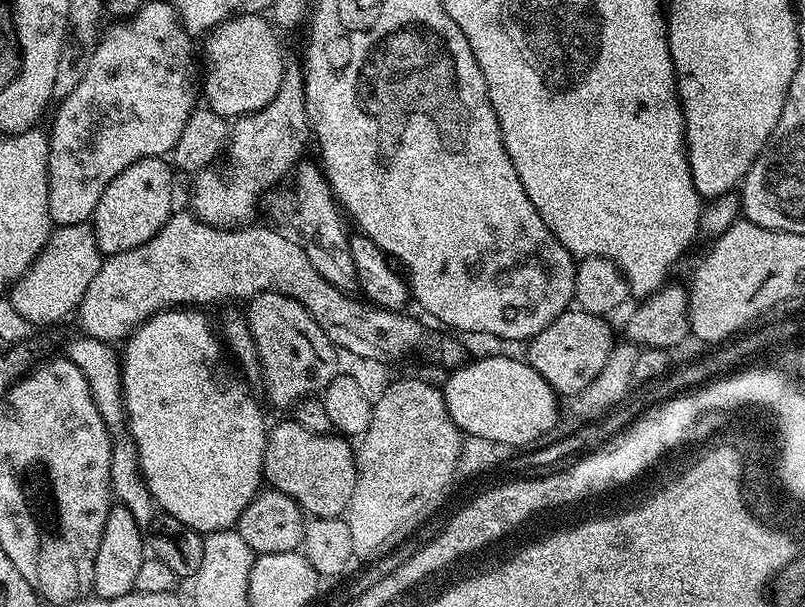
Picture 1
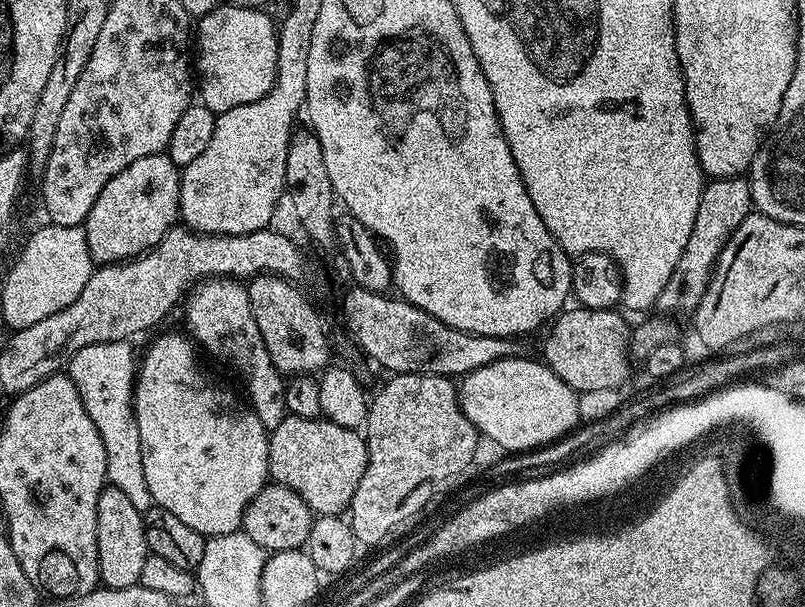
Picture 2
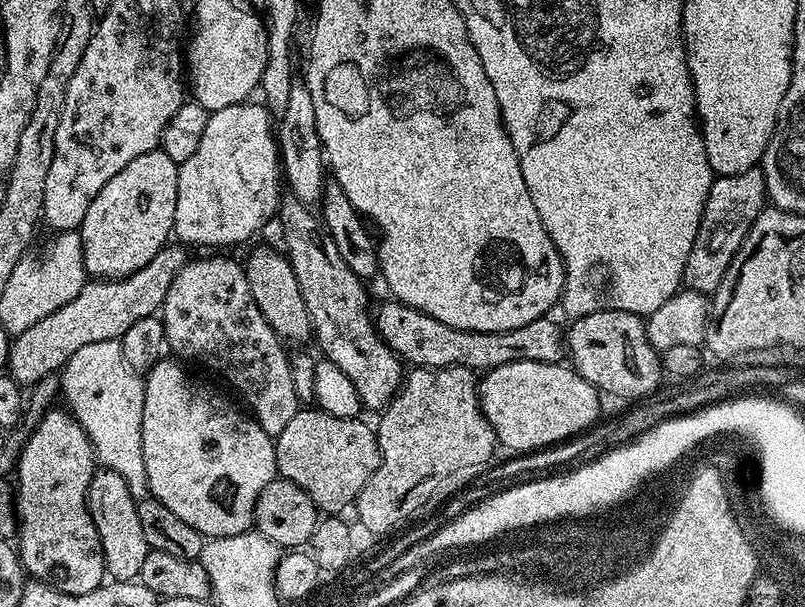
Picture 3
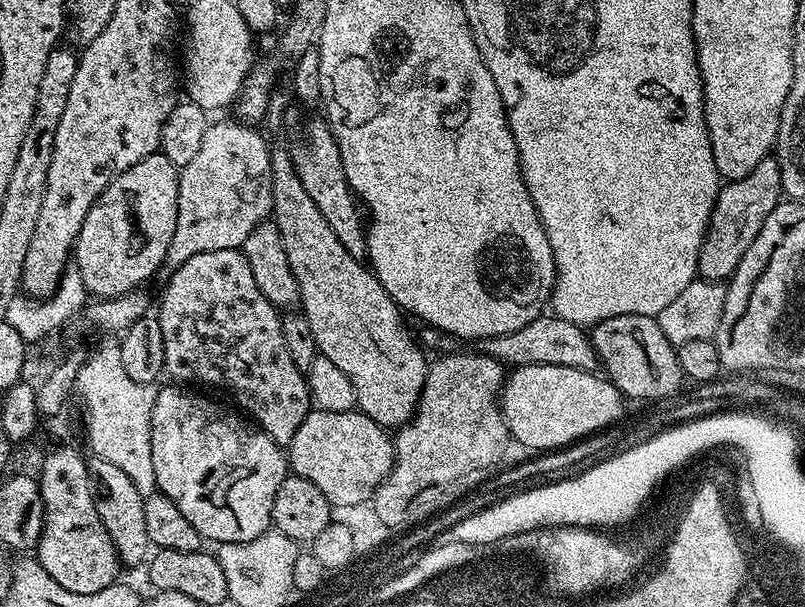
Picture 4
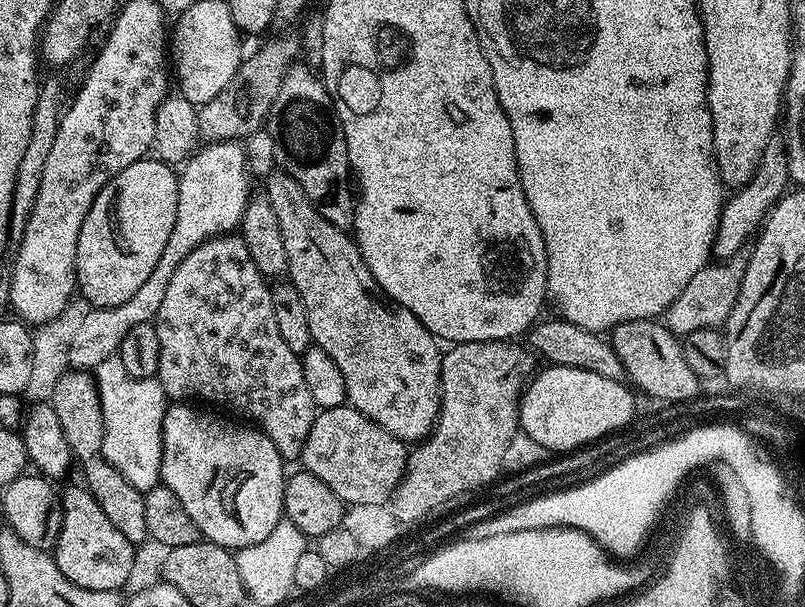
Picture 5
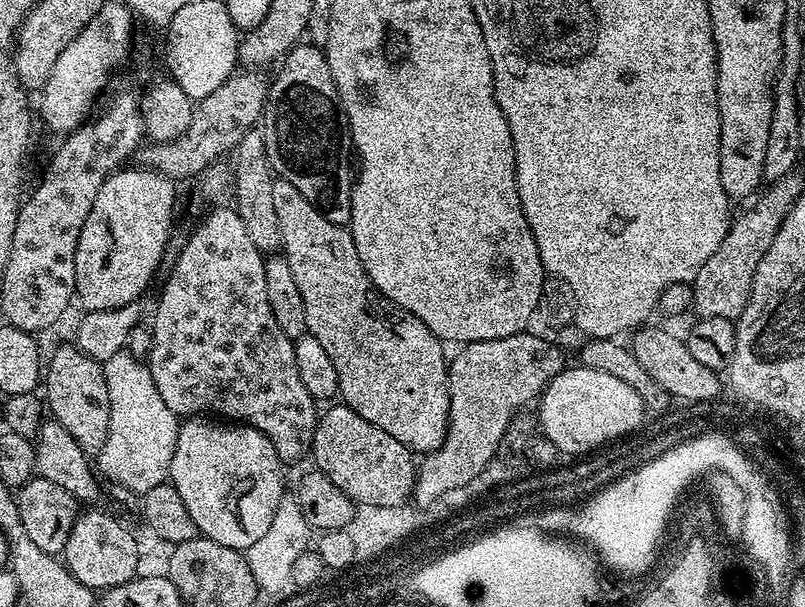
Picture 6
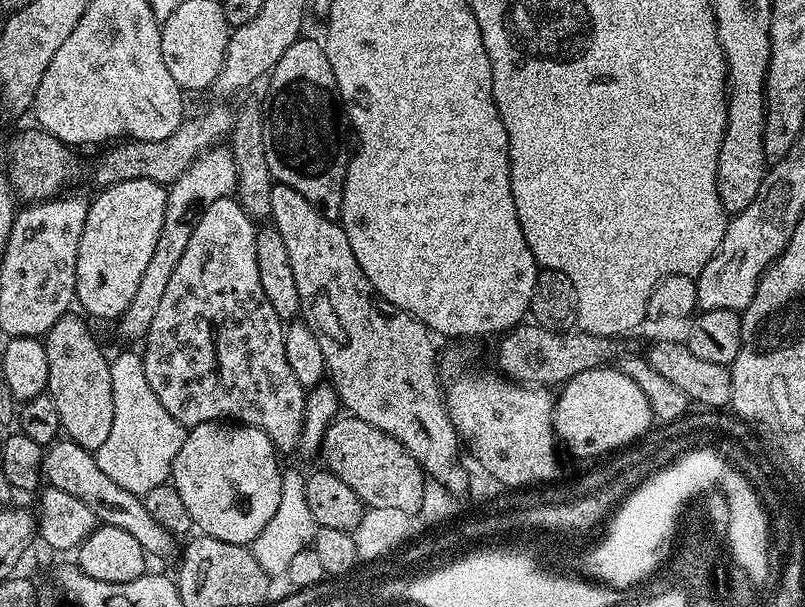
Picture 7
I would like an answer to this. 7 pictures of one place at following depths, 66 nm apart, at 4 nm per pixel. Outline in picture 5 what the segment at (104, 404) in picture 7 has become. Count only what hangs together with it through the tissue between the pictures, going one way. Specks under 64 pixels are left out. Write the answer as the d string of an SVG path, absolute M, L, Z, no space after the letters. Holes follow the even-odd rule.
M67 370L58 378L54 394L50 401L54 414L58 414L58 422L62 426L62 434L66 434L66 442L70 442L75 463L84 471L83 483L88 493L102 506L102 514L114 522L114 526L131 544L143 545L143 540L149 539L146 530L146 506L144 493L139 492L114 466L104 461L102 454L102 402L100 391L96 385L96 377L91 371Z

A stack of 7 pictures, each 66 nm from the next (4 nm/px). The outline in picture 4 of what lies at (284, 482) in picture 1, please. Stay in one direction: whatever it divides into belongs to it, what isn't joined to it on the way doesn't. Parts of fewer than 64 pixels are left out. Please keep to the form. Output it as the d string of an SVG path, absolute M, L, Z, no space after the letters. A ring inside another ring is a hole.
M359 410L351 412L309 411L307 418L298 428L298 434L286 446L286 459L291 471L297 476L306 478L306 482L314 482L322 494L332 504L338 506L354 506L371 501L375 491L390 474L392 463L396 457L394 440L378 422L371 420L366 413Z

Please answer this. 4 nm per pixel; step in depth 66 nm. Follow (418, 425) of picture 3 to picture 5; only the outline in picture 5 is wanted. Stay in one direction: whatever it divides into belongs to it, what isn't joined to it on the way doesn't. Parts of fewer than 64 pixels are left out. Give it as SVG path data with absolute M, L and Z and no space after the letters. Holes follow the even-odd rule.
M506 340L466 342L451 345L441 355L440 412L436 424L409 451L404 477L390 501L401 525L416 524L439 504L463 492L483 489L501 475L500 463L516 432L518 436L520 398L538 368L537 357L527 347L518 345Z

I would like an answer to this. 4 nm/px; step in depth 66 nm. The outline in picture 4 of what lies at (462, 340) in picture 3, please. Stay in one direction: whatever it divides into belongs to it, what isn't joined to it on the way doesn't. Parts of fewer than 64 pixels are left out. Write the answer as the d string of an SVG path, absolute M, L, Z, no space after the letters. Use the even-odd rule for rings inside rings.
M541 314L538 318L534 318L534 322L526 322L522 330L475 341L474 348L475 351L486 354L500 364L511 366L513 369L522 366L566 366L595 373L598 368L589 333L581 325L566 322L566 318L555 314Z

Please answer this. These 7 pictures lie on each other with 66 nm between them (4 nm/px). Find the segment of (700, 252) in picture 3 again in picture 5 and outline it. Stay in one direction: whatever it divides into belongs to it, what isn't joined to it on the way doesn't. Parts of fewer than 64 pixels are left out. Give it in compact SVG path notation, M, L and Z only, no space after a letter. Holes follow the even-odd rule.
M773 134L750 182L739 185L733 191L736 193L733 196L731 193L725 199L716 237L712 243L712 256L720 260L729 260L731 256L737 255L741 251L740 247L753 239L754 233L763 225L772 207L789 191L789 188L788 146L783 135Z

